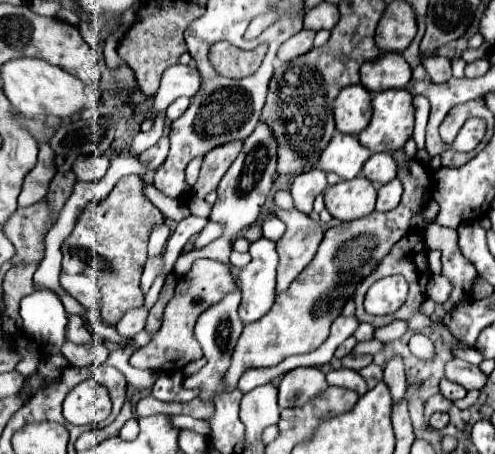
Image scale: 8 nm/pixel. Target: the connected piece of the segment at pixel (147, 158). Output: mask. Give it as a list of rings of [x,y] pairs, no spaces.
[[[161,137],[153,147],[149,147],[147,151],[143,151],[143,153],[139,155],[139,159],[141,159],[151,171],[155,171],[155,169],[165,161],[167,151],[169,151],[169,137]]]

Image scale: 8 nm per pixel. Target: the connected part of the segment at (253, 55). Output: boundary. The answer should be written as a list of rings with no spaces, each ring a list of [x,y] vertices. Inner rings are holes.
[[[215,43],[211,47],[211,53],[209,53],[209,59],[213,63],[213,67],[223,75],[223,77],[233,77],[233,79],[239,79],[239,77],[247,77],[251,73],[255,73],[263,61],[267,53],[267,43],[259,45],[257,49],[251,49],[251,51],[243,51],[231,43]]]

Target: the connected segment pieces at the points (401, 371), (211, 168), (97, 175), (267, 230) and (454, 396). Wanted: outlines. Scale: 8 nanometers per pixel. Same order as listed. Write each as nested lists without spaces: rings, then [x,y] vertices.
[[[395,355],[389,359],[389,363],[385,365],[385,383],[391,389],[393,395],[393,403],[401,401],[407,389],[407,379],[405,379],[405,367],[403,367],[403,359],[401,355]]]
[[[243,141],[223,143],[221,147],[215,147],[213,151],[209,151],[209,155],[205,155],[199,181],[195,183],[195,195],[205,197],[207,193],[211,193],[217,187],[217,183],[221,181],[221,175],[225,175],[229,163],[233,163],[233,159],[239,155],[241,147],[243,147]]]
[[[81,155],[73,163],[73,173],[79,181],[99,181],[109,167],[109,159],[105,155]]]
[[[267,215],[265,221],[263,221],[263,235],[267,239],[271,239],[271,241],[277,241],[277,239],[281,239],[283,233],[285,233],[285,223],[281,219],[277,219],[277,217]]]
[[[445,377],[439,383],[439,393],[449,401],[457,401],[457,399],[463,399],[467,395],[465,387],[461,387],[457,383],[449,383],[449,379],[445,379]]]

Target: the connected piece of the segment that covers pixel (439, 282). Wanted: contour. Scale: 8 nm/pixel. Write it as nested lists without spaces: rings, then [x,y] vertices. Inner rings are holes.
[[[437,275],[437,277],[431,277],[431,281],[427,285],[427,297],[431,297],[433,301],[439,301],[439,303],[445,303],[445,299],[449,299],[449,295],[451,295],[451,290],[451,283],[443,275]]]

